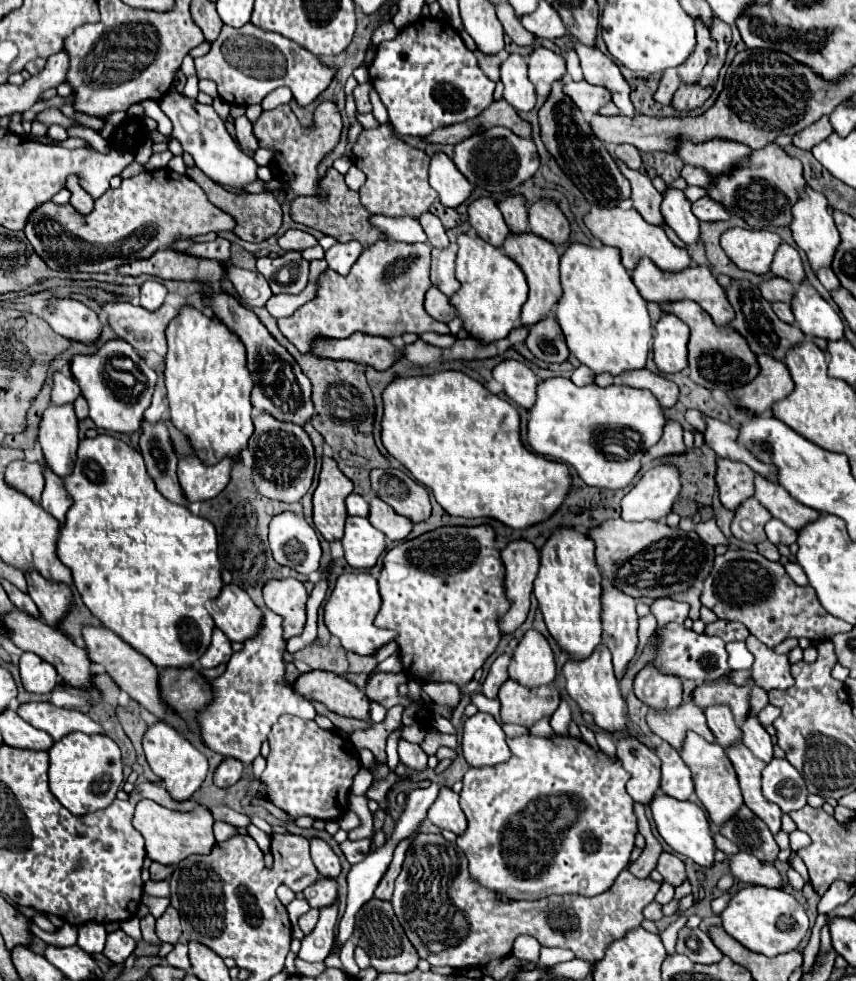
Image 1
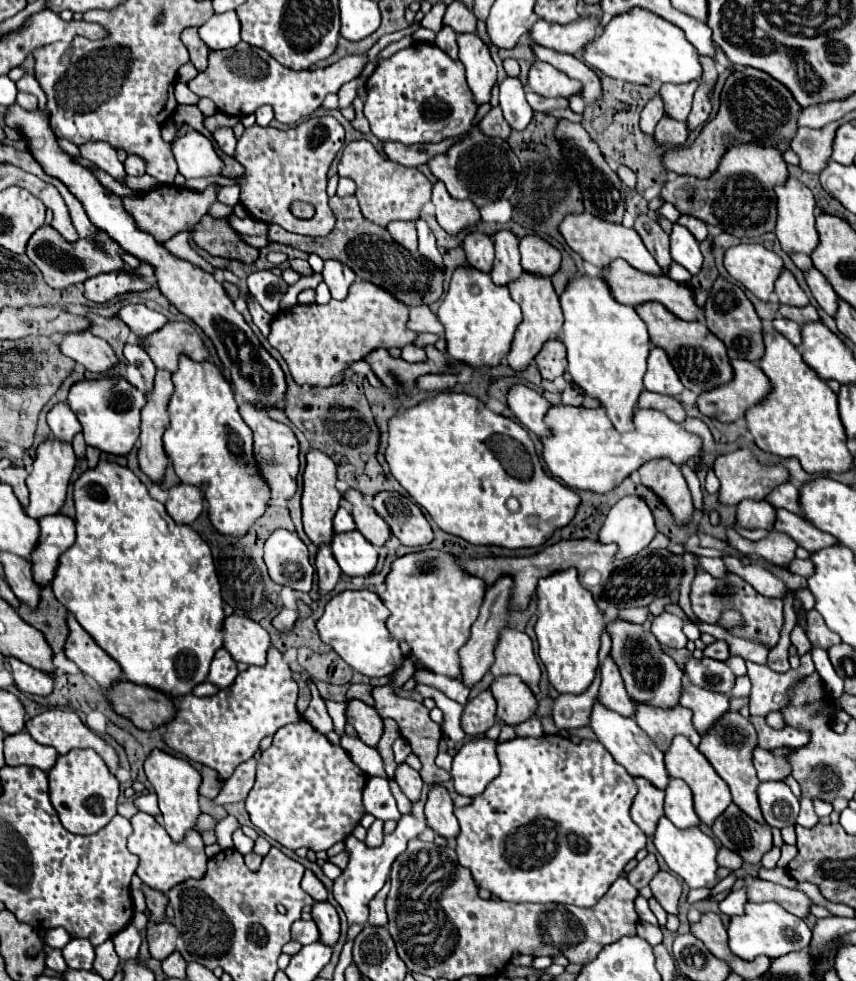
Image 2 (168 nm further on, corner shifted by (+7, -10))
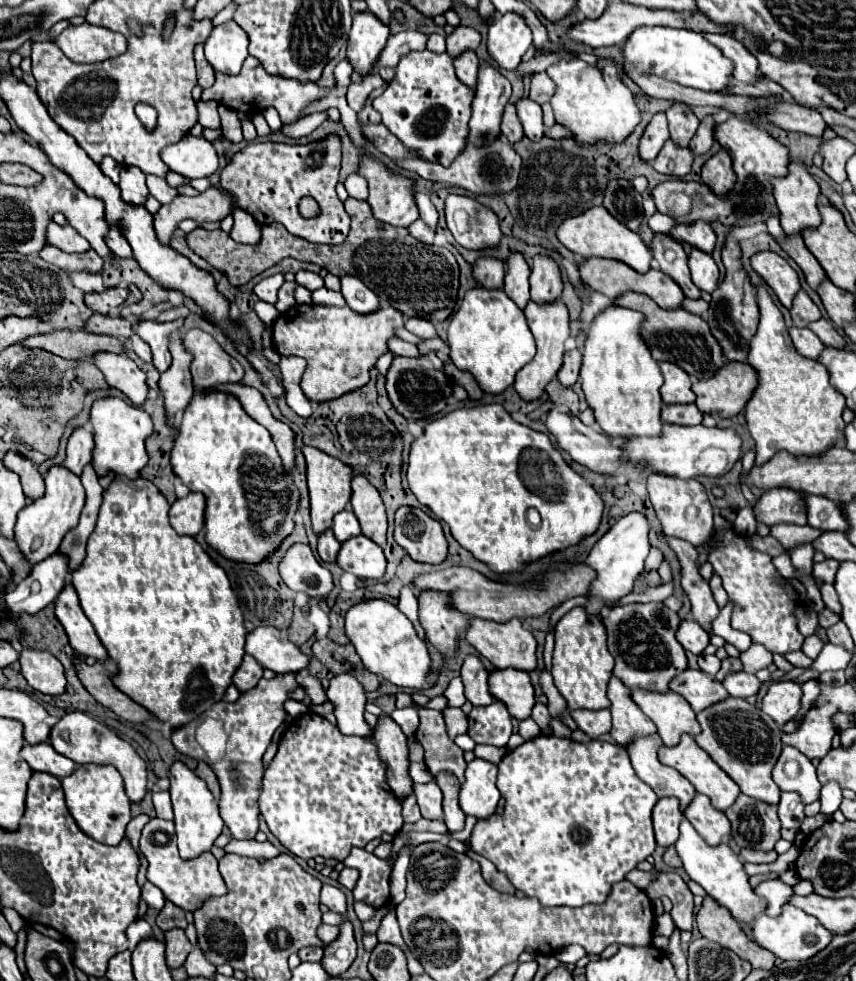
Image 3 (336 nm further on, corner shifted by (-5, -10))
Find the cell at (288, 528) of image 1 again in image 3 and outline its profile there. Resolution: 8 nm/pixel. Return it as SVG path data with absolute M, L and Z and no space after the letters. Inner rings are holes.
M295 543L279 565L281 579L293 591L307 593L309 597L325 597L333 589L329 569L325 569L315 557L309 545Z

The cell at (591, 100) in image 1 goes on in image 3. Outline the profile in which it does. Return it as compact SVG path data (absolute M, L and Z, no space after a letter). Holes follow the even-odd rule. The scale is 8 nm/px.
M535 73L533 79L531 79L531 93L529 93L529 97L535 103L543 105L543 103L547 103L553 97L553 93L555 93L555 83L549 79L549 75Z

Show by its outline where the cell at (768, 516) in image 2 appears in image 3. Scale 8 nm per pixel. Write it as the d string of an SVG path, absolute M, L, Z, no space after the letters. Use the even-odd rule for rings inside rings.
M779 487L779 489L765 491L765 495L759 499L753 511L755 511L755 517L769 527L777 523L807 525L805 495L793 489Z

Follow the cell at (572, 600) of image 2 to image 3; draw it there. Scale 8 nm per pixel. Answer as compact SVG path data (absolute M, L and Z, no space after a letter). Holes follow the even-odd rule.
M583 607L569 611L555 627L555 651L553 651L553 683L567 701L567 709L607 709L607 685L613 671L613 657L607 651L607 633L599 617L587 615Z

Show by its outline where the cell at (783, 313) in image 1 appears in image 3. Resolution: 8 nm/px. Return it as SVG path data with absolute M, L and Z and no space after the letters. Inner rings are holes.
M791 327L791 329L789 329L789 335L791 335L791 339L793 339L793 345L795 345L797 353L803 355L803 357L817 359L817 357L823 353L823 349L825 349L825 345L821 343L821 339L819 339L815 333L811 333L809 329Z

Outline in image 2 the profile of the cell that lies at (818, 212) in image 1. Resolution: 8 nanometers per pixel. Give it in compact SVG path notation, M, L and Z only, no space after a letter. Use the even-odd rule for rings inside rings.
M789 177L785 185L777 185L775 193L777 193L777 211L779 211L775 235L777 235L783 251L789 255L795 255L795 253L811 255L811 251L815 251L815 247L819 243L819 235L815 229L815 197L813 197L813 193L793 177Z

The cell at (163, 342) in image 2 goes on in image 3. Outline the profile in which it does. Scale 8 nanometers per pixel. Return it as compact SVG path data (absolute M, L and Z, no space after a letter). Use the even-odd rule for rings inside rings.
M191 329L183 337L185 347L193 353L191 375L195 389L209 389L221 383L239 383L243 379L243 367L227 355L221 345L201 329Z

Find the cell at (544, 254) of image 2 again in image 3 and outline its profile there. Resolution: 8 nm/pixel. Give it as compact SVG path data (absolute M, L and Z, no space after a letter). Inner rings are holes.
M537 255L531 261L531 301L555 303L561 299L563 283L559 267L553 259Z

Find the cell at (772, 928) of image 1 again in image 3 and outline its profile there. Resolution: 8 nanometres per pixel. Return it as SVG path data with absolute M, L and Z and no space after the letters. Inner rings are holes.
M785 905L783 913L779 917L769 917L763 913L755 919L753 939L755 939L755 943L759 943L763 949L769 949L779 959L805 961L805 959L811 959L811 955L817 955L821 949L825 949L831 943L833 935L815 917L807 915L805 911L801 911L793 905Z

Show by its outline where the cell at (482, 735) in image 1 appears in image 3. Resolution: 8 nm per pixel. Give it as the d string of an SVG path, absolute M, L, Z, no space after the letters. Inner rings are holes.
M473 759L467 765L465 783L461 785L461 793L459 793L459 803L465 815L473 815L475 819L487 819L495 813L499 797L501 797L499 789L495 787L495 781L497 781L497 767L493 763L487 763L483 759Z

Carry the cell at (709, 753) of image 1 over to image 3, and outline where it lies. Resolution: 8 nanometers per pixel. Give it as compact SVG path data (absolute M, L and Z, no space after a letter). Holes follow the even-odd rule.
M683 735L681 741L679 741L679 745L675 745L675 747L665 747L665 745L659 747L657 755L659 755L659 761L663 765L677 769L685 779L689 779L695 785L697 793L707 795L711 799L711 803L713 803L715 809L725 811L737 799L737 795L739 795L737 783L731 781L731 777L721 767L715 767L715 763L711 763L711 757L703 749L699 749L699 745L695 743L695 739L691 735Z

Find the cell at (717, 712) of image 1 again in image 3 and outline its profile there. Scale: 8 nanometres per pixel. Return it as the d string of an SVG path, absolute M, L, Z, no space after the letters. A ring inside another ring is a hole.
M695 669L681 671L669 683L669 689L679 693L681 697L685 697L687 703L691 703L695 713L699 713L705 707L709 707L711 703L723 701L727 697L725 687L717 679L711 679L707 673L695 671Z

